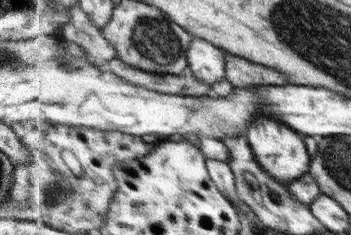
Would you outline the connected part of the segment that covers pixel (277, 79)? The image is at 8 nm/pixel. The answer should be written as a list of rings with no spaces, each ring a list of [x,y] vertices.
[[[226,52],[227,79],[235,87],[250,87],[255,85],[288,86],[289,78],[263,64],[256,64],[250,59]]]

